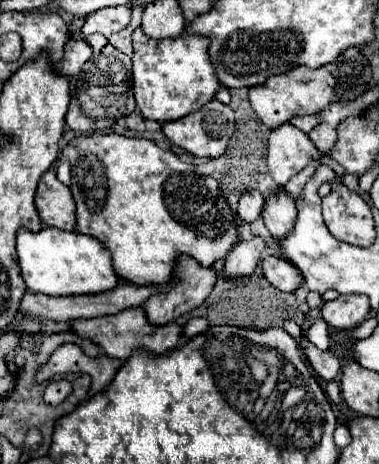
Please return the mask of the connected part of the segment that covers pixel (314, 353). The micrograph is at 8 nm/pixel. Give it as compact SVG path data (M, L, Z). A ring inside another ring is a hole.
M299 339L299 347L303 349L309 365L315 369L315 373L325 381L335 381L341 373L341 361L331 351L321 351L307 339Z

